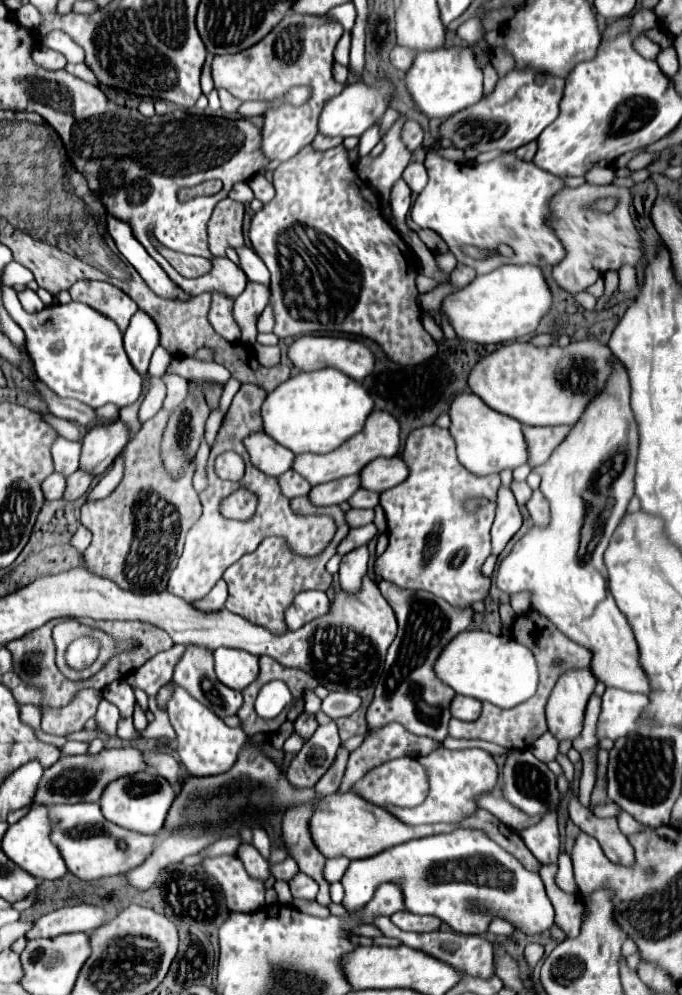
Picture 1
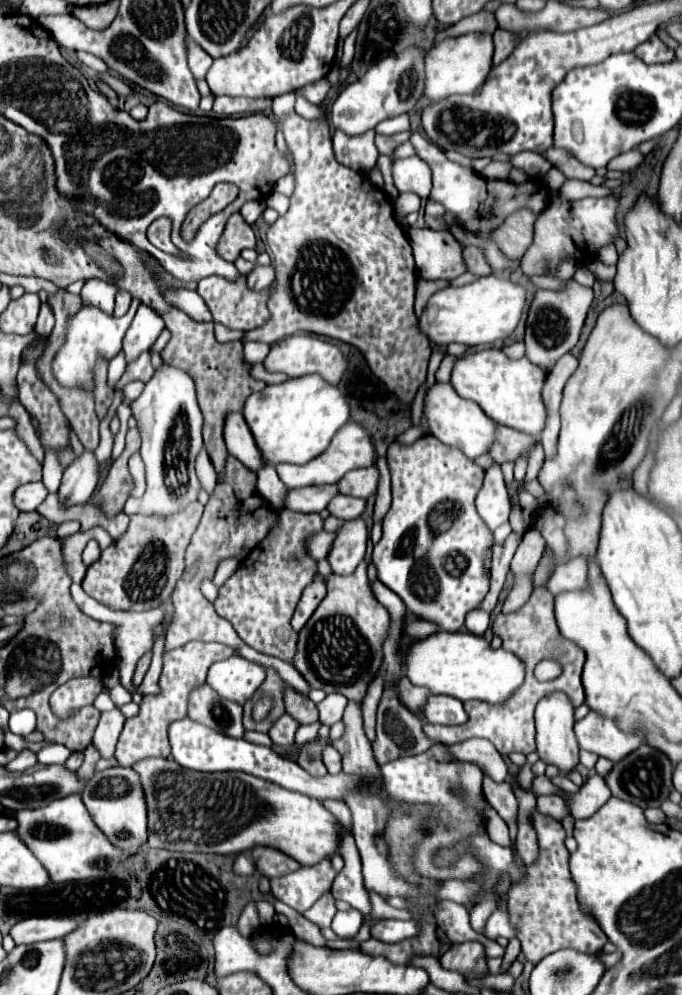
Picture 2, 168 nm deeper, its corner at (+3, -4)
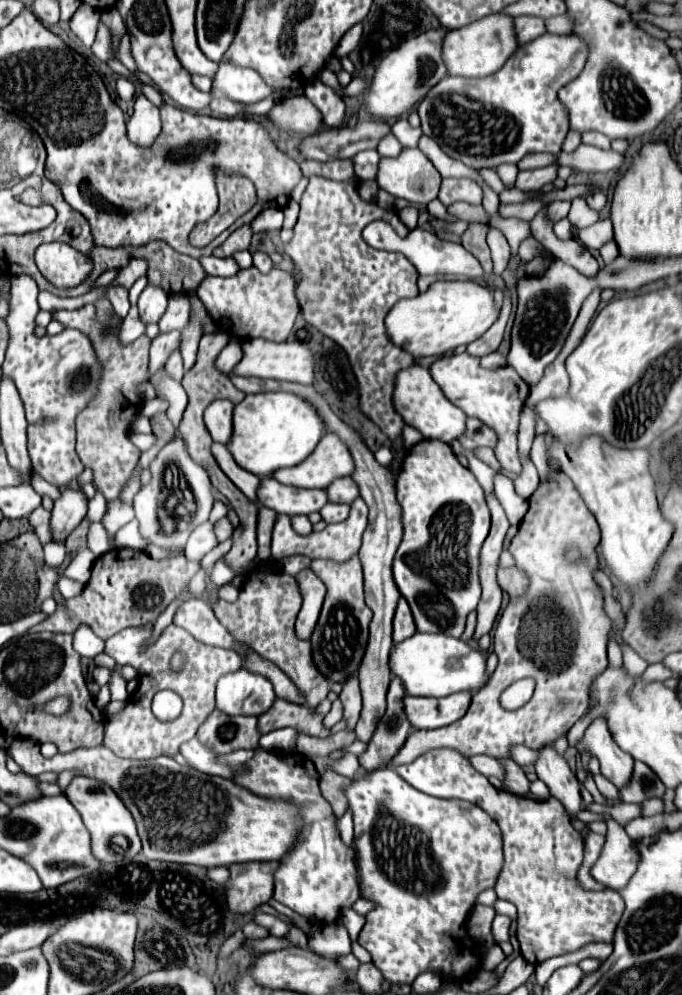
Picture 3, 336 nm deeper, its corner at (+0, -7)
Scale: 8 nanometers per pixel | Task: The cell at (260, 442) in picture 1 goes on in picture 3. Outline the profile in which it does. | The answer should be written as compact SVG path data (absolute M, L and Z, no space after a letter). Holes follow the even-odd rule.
M219 399L205 411L205 423L213 441L227 445L233 437L233 403Z

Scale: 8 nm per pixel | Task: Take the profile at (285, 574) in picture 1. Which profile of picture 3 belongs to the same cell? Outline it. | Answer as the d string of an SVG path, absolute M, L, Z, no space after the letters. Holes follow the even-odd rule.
M255 565L253 571L247 573L239 597L235 603L227 603L223 599L217 599L213 611L217 615L217 619L235 635L235 639L251 645L251 649L261 655L267 661L273 661L277 667L281 667L281 671L285 671L291 681L297 685L297 689L305 695L307 705L309 707L317 707L319 701L323 701L329 693L329 683L319 675L319 671L315 671L315 665L311 663L311 645L309 641L303 641L297 637L295 633L295 617L301 609L301 593L299 593L299 583L293 575L287 575L279 565Z

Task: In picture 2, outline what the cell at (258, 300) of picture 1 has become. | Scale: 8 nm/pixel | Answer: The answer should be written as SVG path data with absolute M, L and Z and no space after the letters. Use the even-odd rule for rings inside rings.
M264 266L264 268L254 268L248 274L248 286L252 290L264 290L266 286L270 286L274 282L274 268L272 266Z

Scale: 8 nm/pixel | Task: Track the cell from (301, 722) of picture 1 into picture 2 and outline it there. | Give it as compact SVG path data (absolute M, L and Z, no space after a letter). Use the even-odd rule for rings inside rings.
M286 686L284 690L284 704L286 704L286 712L294 716L300 724L312 724L318 720L316 704L308 696L296 692L290 686Z

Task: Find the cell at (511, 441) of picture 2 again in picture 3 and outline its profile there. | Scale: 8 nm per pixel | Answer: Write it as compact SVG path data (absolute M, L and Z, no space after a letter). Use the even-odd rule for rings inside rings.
M469 419L467 421L467 435L463 435L463 439L459 439L459 441L463 443L463 447L471 447L471 449L477 449L477 447L495 449L497 433L491 427L487 427L483 421Z

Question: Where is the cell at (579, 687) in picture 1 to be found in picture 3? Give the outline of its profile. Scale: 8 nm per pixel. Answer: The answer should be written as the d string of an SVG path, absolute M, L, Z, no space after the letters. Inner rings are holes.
M553 743L539 749L539 759L535 761L535 773L541 781L547 783L551 795L567 807L567 813L571 817L581 809L579 781L571 771L565 755L557 753Z

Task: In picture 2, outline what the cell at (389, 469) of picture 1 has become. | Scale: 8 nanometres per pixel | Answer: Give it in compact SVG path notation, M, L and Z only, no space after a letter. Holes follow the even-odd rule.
M368 466L368 468L352 470L352 472L348 472L348 476L344 476L344 480L338 480L336 486L340 488L340 494L366 500L378 488L378 468Z

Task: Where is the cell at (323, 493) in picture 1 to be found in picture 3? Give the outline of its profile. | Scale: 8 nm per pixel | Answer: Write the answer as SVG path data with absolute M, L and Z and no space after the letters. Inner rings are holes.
M273 477L261 479L257 491L259 503L285 515L309 515L313 511L321 511L327 503L325 489L297 489L275 481Z

